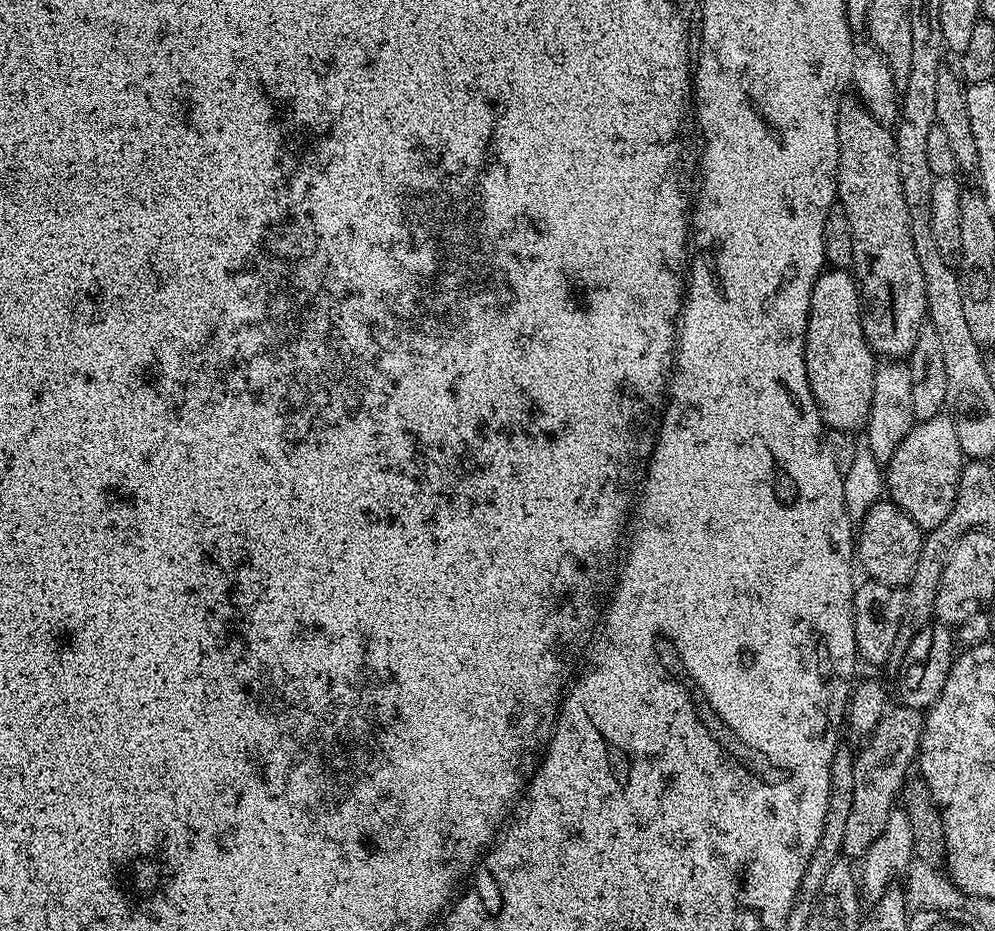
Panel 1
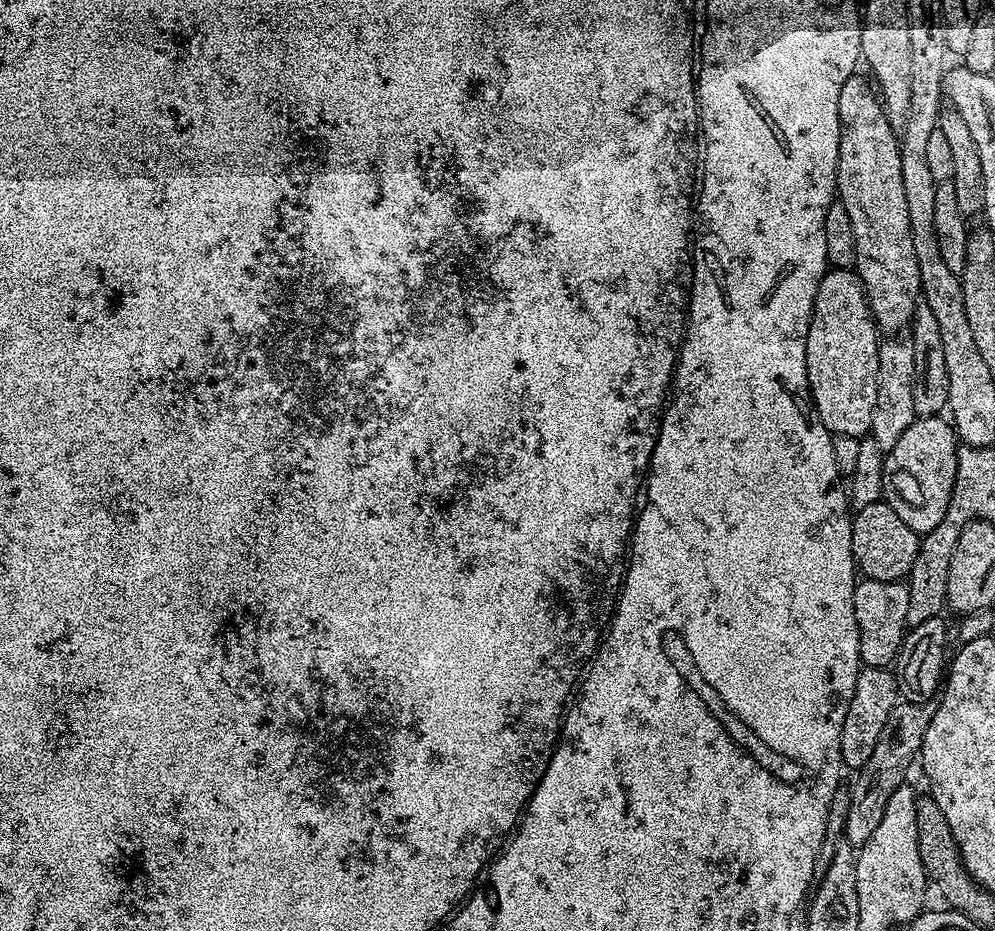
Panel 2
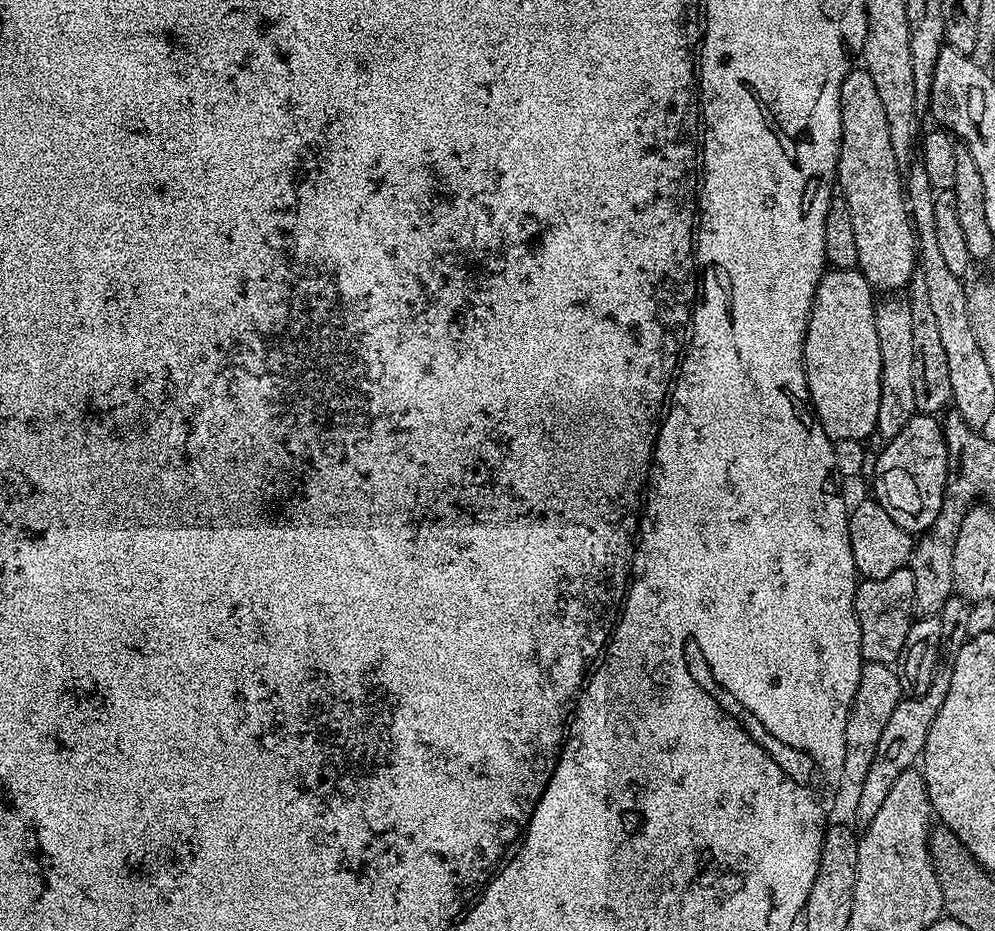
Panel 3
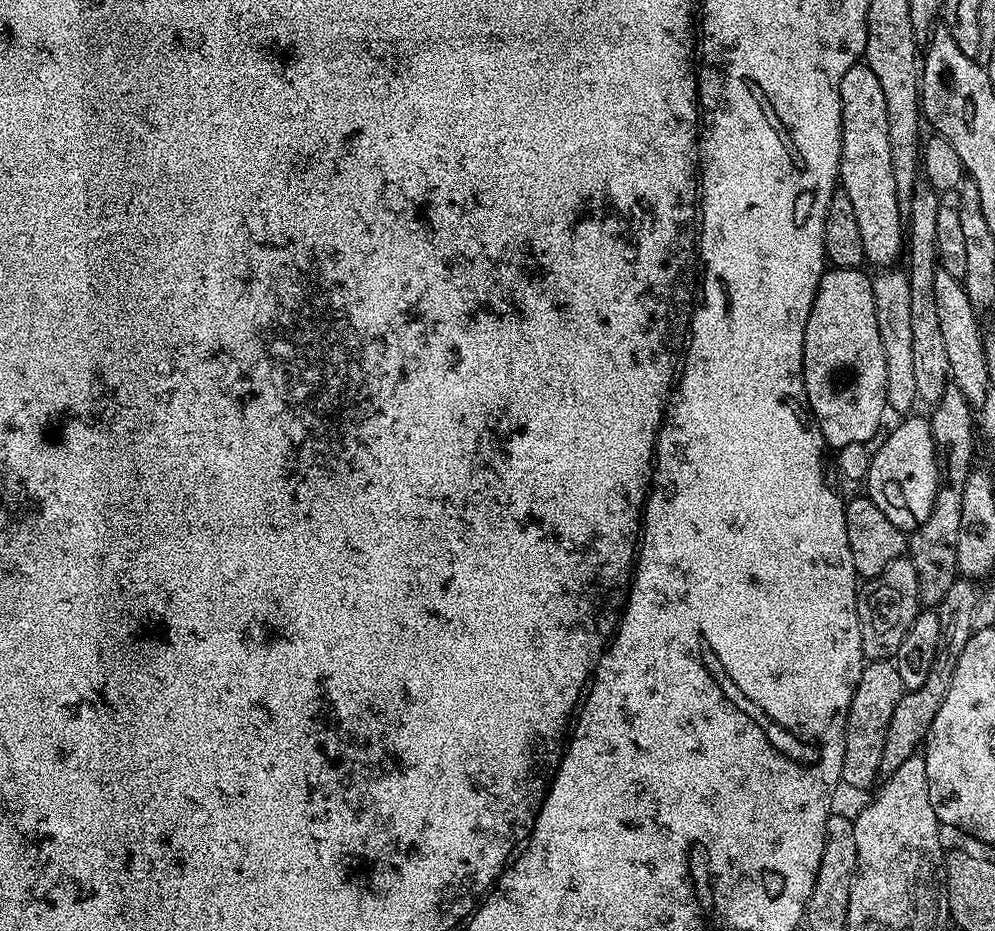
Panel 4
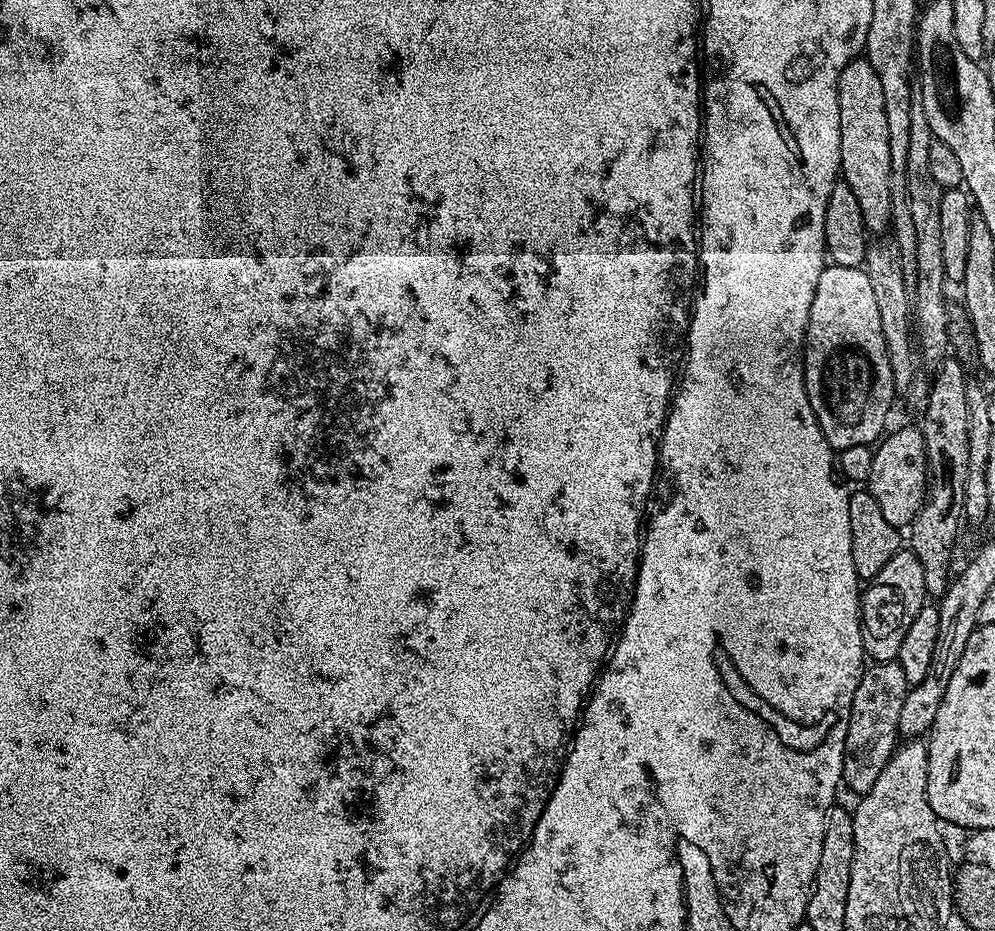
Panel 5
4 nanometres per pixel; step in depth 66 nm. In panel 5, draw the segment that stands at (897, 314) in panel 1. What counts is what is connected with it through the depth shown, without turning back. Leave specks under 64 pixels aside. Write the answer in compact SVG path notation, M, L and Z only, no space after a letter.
M866 58L851 60L838 78L838 110L840 111L840 176L843 183L854 190L858 206L866 222L869 233L884 234L892 223L892 203L890 202L890 130L886 127L886 98L882 94L882 81L874 66Z

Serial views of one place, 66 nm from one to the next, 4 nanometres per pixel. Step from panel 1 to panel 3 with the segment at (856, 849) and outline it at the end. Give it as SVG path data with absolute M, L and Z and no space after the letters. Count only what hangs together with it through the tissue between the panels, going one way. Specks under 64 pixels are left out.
M953 595L942 606L940 611L940 625L944 628L944 638L940 650L940 657L936 663L936 673L930 682L930 690L921 696L902 698L898 706L894 706L894 714L890 714L890 722L886 722L886 730L882 730L882 738L878 738L878 750L874 754L874 763L870 766L870 774L866 774L864 781L858 785L860 797L856 800L856 816L861 825L868 825L878 814L886 794L890 794L890 786L894 786L898 774L913 767L921 759L924 743L930 734L930 726L934 718L938 718L938 710L942 710L942 702L946 702L946 694L950 694L950 678L954 678L954 662L958 650L968 641L966 622L970 615L972 604L962 596Z

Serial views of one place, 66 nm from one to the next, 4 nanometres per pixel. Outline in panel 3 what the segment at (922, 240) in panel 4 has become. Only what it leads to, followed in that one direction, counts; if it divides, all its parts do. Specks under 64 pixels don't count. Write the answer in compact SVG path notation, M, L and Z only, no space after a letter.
M919 270L912 274L912 281L906 289L906 299L910 306L910 327L913 337L914 378L912 381L916 410L920 414L940 414L952 404L950 362L946 358L945 348L942 347L942 338L938 335L938 322L930 306L930 297L926 294L926 278L922 278Z

